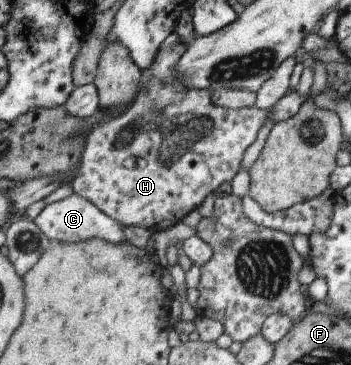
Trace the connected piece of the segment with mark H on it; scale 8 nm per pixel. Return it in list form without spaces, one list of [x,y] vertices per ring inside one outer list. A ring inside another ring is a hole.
[[[171,31],[169,36],[165,37],[165,40],[163,40],[157,49],[151,66],[148,69],[140,70],[139,88],[137,88],[137,94],[134,101],[120,114],[119,117],[107,121],[99,121],[90,129],[89,134],[86,136],[84,147],[80,152],[80,167],[78,168],[77,177],[73,177],[70,184],[73,193],[88,200],[91,204],[94,204],[101,212],[103,212],[103,214],[106,214],[111,218],[111,220],[121,223],[122,225],[132,224],[142,226],[152,234],[164,231],[175,223],[182,222],[183,218],[185,218],[189,212],[192,212],[195,208],[198,208],[201,205],[207,194],[214,192],[220,184],[223,184],[223,182],[230,182],[232,180],[240,168],[239,164],[245,149],[254,142],[257,132],[259,132],[259,128],[265,124],[267,118],[273,120],[273,125],[277,124],[277,122],[283,122],[283,120],[287,120],[287,118],[291,118],[291,116],[295,115],[299,111],[301,104],[306,100],[306,98],[303,98],[303,96],[299,96],[299,94],[294,92],[285,94],[282,98],[279,98],[277,102],[273,102],[271,106],[267,106],[267,108],[249,106],[248,108],[242,107],[229,109],[215,106],[215,104],[211,102],[211,91],[187,88],[187,86],[183,86],[183,84],[180,85],[174,80],[175,63],[186,49],[187,44],[181,42],[180,38],[173,31]]]

